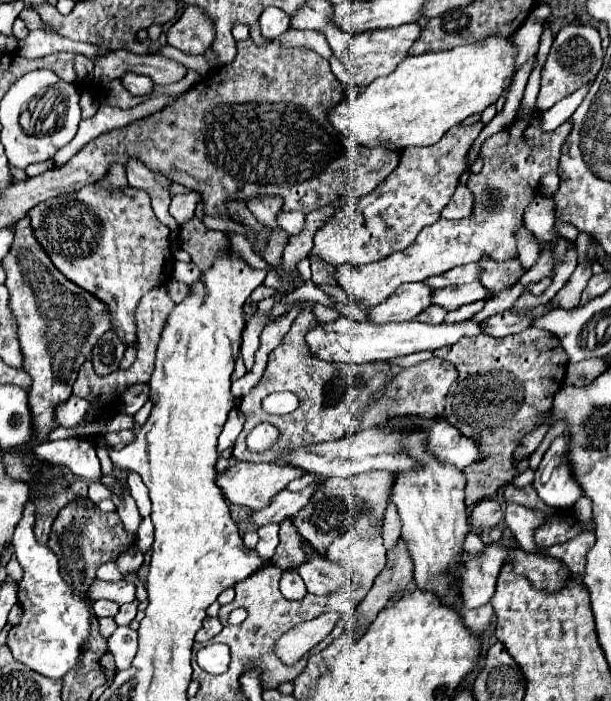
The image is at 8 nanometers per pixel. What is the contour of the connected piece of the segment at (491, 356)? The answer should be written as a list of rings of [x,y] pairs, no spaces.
[[[528,327],[518,335],[508,335],[502,339],[462,339],[452,347],[442,347],[434,351],[436,357],[446,359],[456,365],[458,379],[448,391],[444,417],[466,437],[478,443],[482,459],[464,469],[466,475],[466,507],[476,505],[478,501],[494,495],[500,487],[512,483],[518,477],[518,467],[514,463],[514,451],[522,443],[522,439],[538,429],[538,417],[548,413],[552,407],[554,393],[564,383],[564,373],[568,365],[568,357],[560,347],[558,337],[544,333],[542,329]]]

